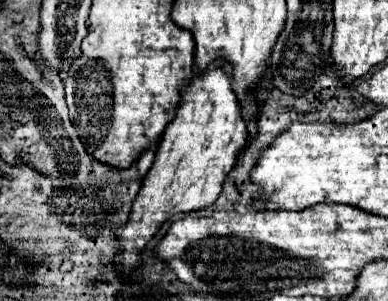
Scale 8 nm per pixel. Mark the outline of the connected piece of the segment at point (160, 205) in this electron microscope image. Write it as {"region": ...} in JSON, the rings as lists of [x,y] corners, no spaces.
{"region":[[[210,65],[186,85],[182,95],[176,119],[166,127],[158,143],[154,163],[150,165],[150,171],[134,199],[130,219],[116,231],[120,245],[116,263],[124,275],[140,269],[140,253],[164,225],[166,217],[200,211],[218,199],[222,183],[236,165],[236,155],[248,139],[246,121],[240,117],[240,103],[232,91],[232,75],[226,73],[222,65]]]}

